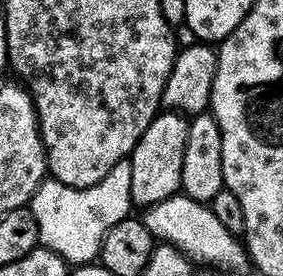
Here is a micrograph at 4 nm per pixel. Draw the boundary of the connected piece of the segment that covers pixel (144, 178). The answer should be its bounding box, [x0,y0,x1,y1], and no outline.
[128,111,190,210]

